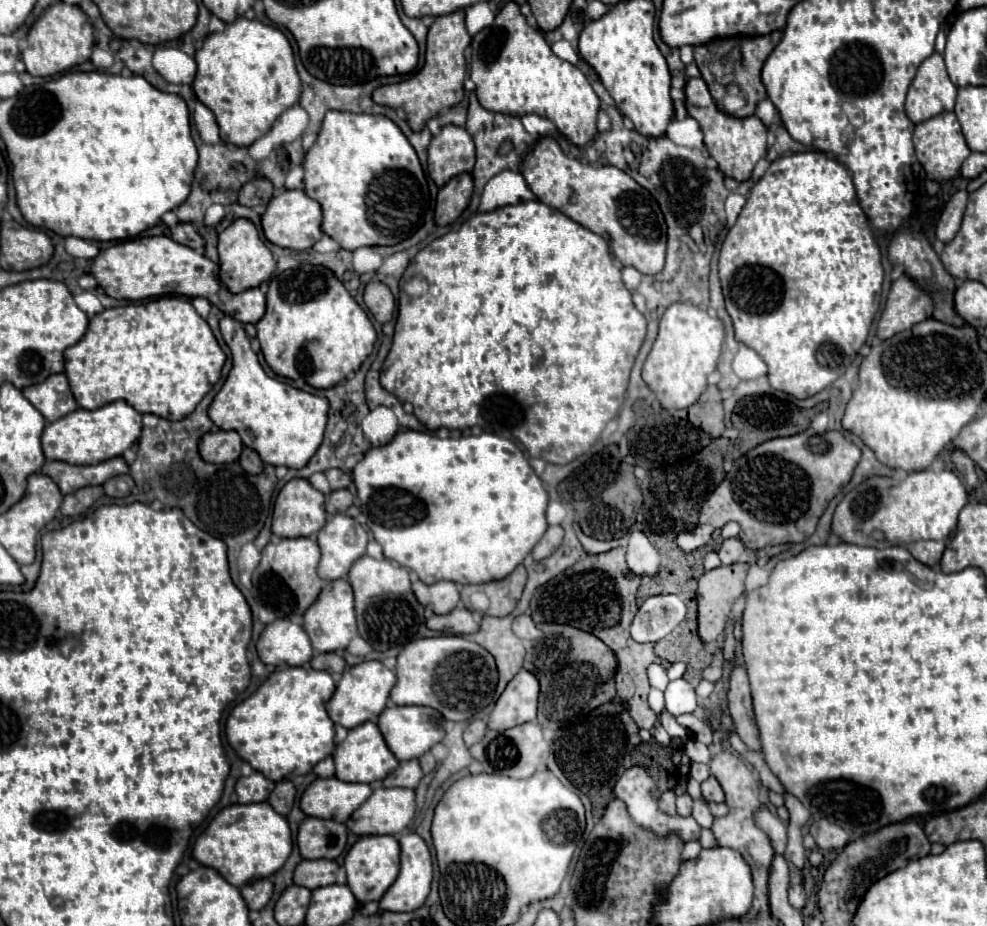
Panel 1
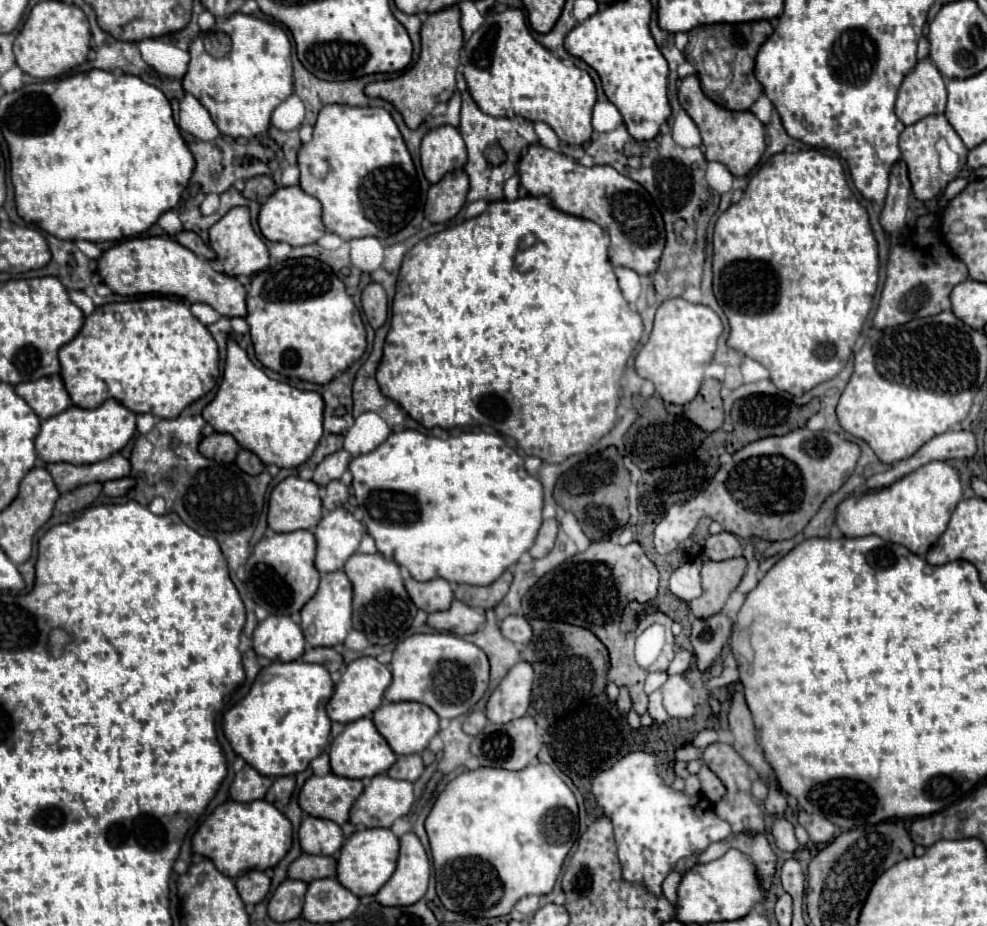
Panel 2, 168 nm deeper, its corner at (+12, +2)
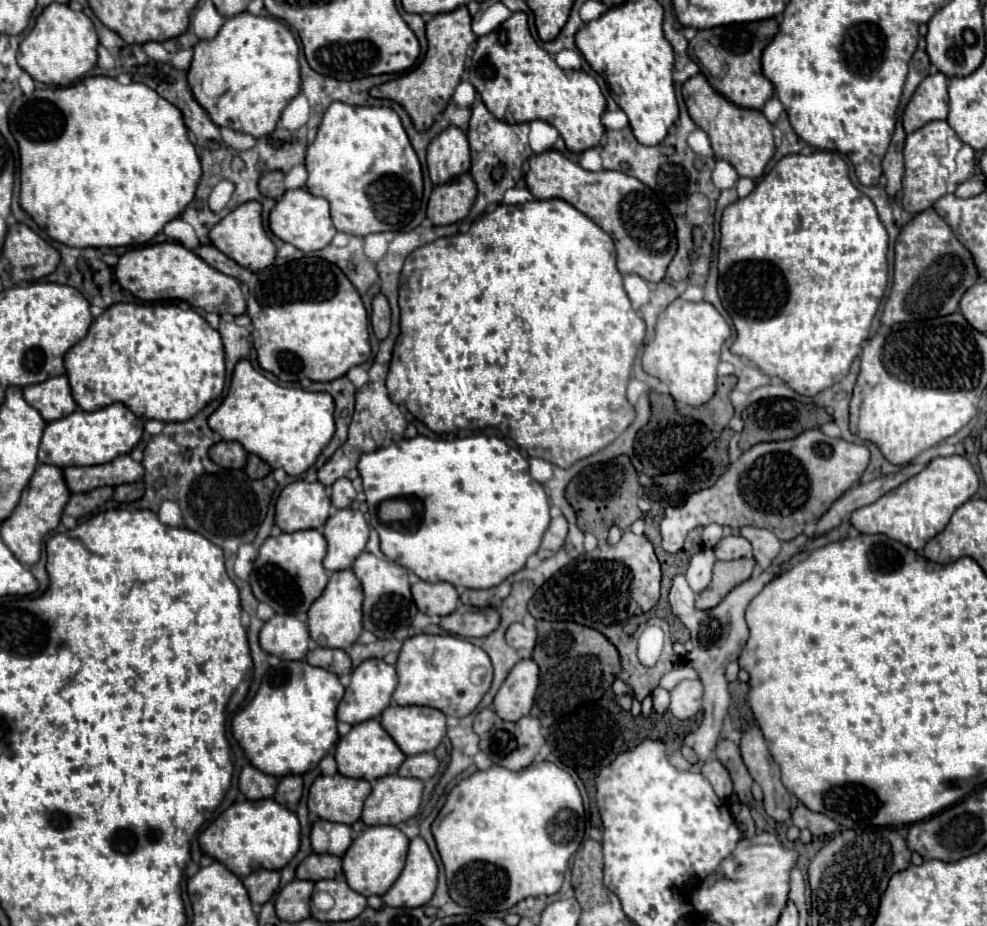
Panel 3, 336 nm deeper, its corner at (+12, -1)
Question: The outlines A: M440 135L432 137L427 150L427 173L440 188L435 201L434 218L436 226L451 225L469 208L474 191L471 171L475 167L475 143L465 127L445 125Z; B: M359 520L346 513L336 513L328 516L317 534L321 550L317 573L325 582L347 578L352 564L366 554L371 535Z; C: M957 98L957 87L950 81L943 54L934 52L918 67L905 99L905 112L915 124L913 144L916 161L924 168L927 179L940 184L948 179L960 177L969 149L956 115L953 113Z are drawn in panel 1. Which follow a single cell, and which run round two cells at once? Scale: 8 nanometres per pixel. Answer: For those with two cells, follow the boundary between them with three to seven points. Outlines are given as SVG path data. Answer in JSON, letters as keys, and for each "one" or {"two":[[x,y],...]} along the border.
{"A":{"two":[[470,172],[464,171],[455,174],[440,188]]},"B":"one","C":{"two":[[952,112],[940,112],[915,124]]}}

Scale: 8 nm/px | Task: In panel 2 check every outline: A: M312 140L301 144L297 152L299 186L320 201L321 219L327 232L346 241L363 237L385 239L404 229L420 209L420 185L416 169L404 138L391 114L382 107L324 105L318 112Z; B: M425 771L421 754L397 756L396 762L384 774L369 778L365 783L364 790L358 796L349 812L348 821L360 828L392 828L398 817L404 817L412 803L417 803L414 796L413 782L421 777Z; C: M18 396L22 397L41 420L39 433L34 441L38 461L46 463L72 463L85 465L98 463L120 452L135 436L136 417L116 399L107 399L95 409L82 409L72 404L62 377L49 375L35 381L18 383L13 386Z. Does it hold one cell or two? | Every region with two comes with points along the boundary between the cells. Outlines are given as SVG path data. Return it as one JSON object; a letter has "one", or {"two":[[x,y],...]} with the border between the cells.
{"A":"one","B":{"two":[[386,772],[393,778],[412,782]]},"C":{"two":[[72,404],[56,414],[41,421]]}}

